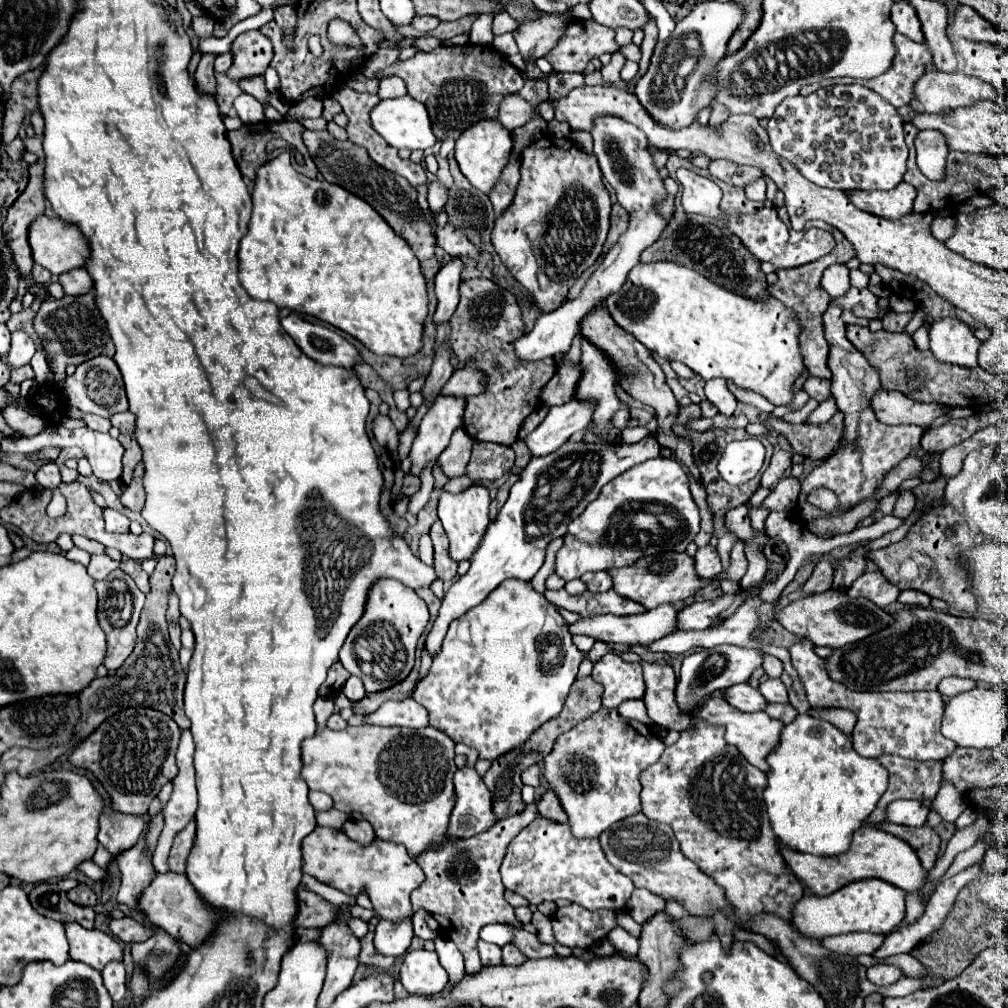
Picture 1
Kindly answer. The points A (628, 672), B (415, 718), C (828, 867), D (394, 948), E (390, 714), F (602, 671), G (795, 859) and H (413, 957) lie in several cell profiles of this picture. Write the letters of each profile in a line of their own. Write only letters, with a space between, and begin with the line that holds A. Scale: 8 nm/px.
A F
B E
C G
D
H

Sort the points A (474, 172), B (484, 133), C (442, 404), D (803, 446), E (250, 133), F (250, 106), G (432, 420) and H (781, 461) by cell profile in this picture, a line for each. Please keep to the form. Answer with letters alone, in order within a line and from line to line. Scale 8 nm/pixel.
A B
C G
D
E
F
H

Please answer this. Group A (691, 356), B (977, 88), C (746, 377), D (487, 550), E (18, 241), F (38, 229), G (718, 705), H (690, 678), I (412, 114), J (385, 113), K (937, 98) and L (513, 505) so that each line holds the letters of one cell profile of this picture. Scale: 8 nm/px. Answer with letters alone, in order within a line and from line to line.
A C
B K
D L
E
F
G
H
I J

